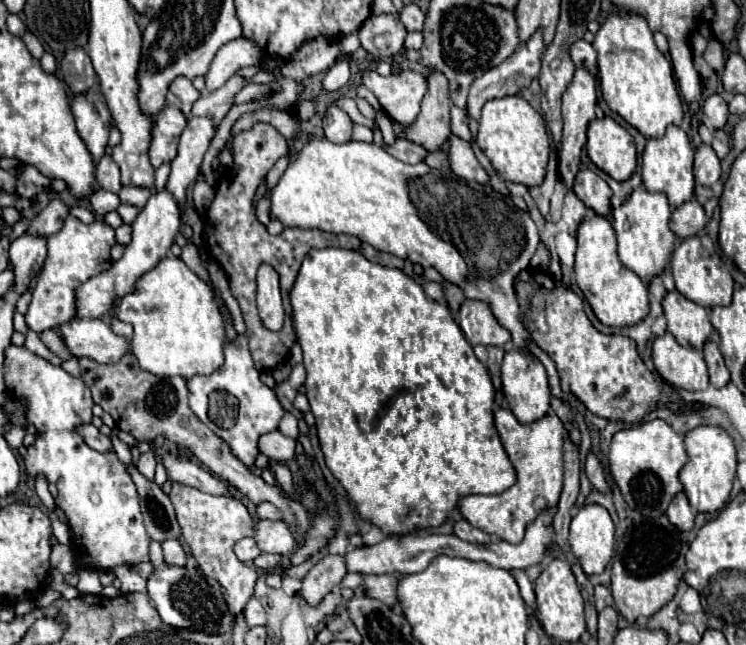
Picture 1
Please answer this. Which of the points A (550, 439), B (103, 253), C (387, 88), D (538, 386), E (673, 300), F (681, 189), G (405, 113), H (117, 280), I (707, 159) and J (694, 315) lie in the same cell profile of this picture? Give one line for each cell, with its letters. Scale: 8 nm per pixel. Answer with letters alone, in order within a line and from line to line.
A
B
C G
D
E J
F
H
I

